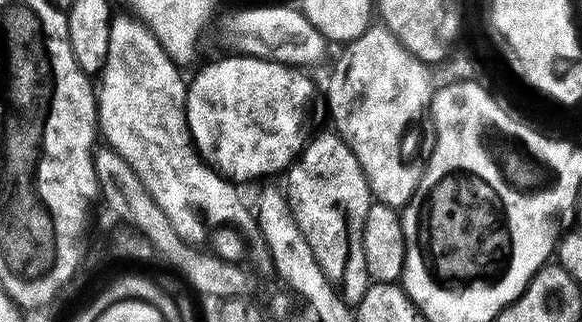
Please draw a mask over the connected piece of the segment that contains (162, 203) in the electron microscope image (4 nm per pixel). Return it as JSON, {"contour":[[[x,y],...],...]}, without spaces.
{"contour":[[[134,17],[112,18],[109,49],[98,80],[100,83],[97,83],[97,123],[101,128],[102,140],[103,137],[105,139],[104,144],[133,168],[179,237],[187,244],[199,247],[208,240],[210,229],[230,226],[236,230],[243,219],[254,219],[256,214],[251,207],[247,207],[240,193],[231,188],[234,187],[232,182],[208,166],[196,150],[187,129],[187,83],[185,75],[183,79],[178,70],[182,71],[175,60],[167,55],[159,38],[144,23]]]}

